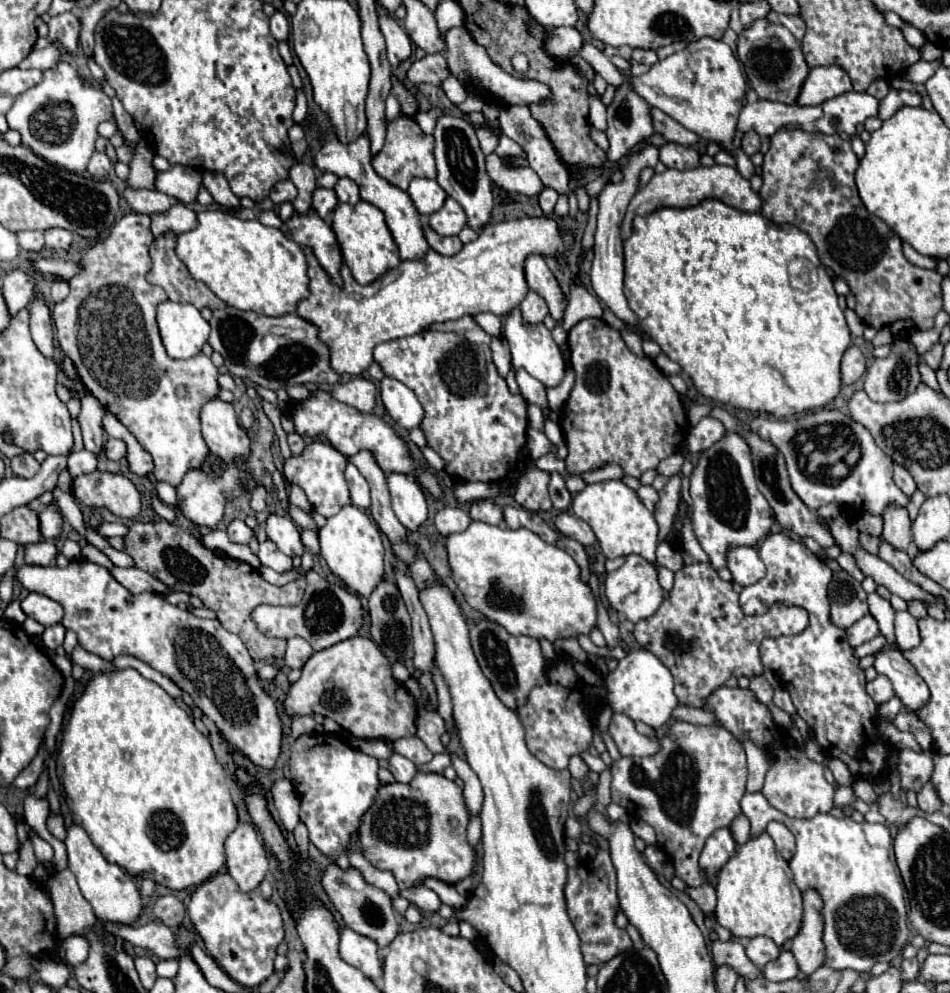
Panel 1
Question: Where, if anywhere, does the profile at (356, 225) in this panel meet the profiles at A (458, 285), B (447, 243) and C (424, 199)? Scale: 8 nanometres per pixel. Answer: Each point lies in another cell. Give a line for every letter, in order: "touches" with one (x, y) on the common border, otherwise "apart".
A: touches (373, 280)
B: apart
C: apart

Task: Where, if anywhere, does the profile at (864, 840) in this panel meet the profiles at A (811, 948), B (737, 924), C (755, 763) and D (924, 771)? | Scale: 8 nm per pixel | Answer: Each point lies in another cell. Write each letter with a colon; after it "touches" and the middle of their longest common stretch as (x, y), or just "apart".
A: touches (822, 919)
B: touches (792, 877)
C: touches (753, 791)
D: apart

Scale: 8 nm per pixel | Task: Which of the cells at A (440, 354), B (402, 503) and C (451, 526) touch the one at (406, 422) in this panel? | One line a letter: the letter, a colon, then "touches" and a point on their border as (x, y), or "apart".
A: touches (413, 393)
B: apart
C: apart

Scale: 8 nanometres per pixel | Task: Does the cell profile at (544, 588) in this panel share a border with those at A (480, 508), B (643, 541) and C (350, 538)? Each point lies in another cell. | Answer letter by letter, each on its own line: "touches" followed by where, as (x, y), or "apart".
A: touches (485, 522)
B: apart
C: apart

